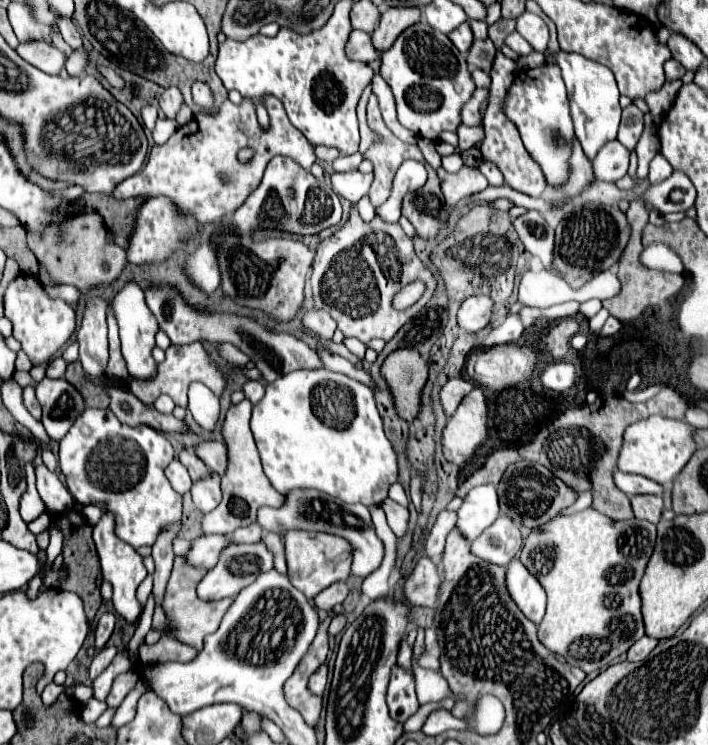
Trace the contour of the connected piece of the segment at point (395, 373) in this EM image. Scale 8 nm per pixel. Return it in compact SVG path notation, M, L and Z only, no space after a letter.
M410 348L394 350L382 362L380 374L388 384L398 416L406 422L412 422L418 416L420 392L428 378L426 360Z

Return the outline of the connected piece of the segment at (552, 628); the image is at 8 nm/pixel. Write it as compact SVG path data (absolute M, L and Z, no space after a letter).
M586 508L570 516L556 516L546 526L532 530L524 540L520 562L538 578L548 596L546 614L538 624L540 642L588 674L608 666L636 640L640 640L644 636L644 624L638 584L654 550L654 542L656 526L652 522L638 518L616 522L594 508Z

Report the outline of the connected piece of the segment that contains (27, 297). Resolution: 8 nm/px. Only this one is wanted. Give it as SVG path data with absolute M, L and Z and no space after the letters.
M18 276L4 294L4 314L14 324L14 338L22 344L32 366L48 362L72 336L76 328L74 310L68 304L56 304L50 300L42 286L34 286L32 276Z

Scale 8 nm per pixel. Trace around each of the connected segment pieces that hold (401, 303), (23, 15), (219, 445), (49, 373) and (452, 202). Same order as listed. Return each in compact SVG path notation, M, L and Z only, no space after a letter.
M412 282L412 284L408 284L404 290L400 290L396 294L394 306L398 310L404 310L406 306L412 306L414 302L418 302L418 298L422 296L422 292L424 292L424 284L422 282Z
M10 2L8 6L8 18L10 24L18 36L20 42L28 42L28 40L44 40L48 34L48 26L40 24L32 18L30 8L26 4L20 2Z
M206 440L194 446L194 454L216 474L224 474L226 470L226 446L224 442L214 442Z
M54 358L46 366L46 378L62 378L66 372L66 362L62 358Z
M462 166L454 174L446 172L444 168L438 168L436 172L438 172L438 178L440 178L444 202L448 206L456 206L462 198L472 196L472 194L476 194L476 192L480 192L488 186L482 172L478 168L472 168L472 166Z

